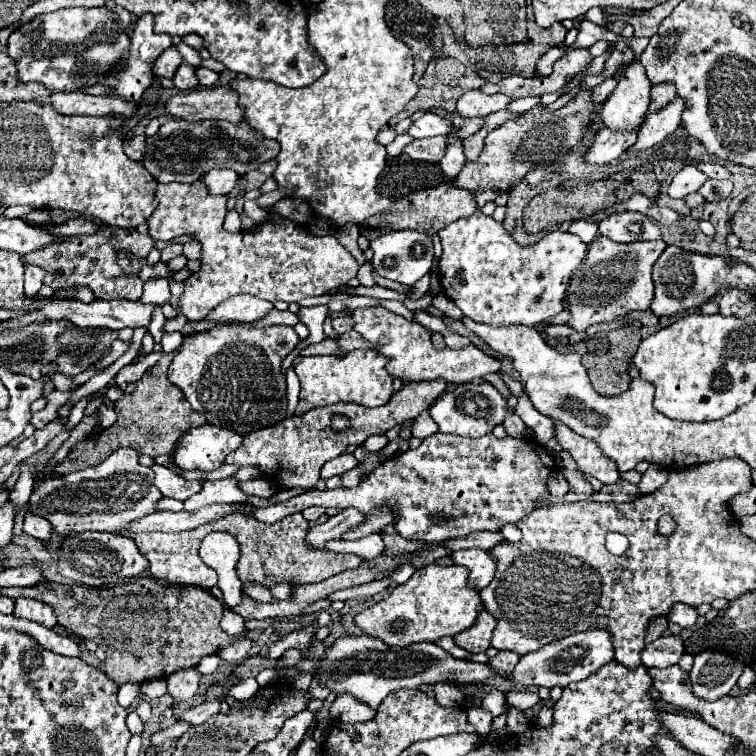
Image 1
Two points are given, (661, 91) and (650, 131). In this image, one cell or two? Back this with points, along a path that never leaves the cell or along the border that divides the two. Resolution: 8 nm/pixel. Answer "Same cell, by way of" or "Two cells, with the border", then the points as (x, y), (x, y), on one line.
Two cells, with the border (648, 113), (658, 112), (659, 110), (661, 110), (661, 108), (667, 107), (667, 104), (670, 104), (671, 100), (674, 100), (678, 95)

